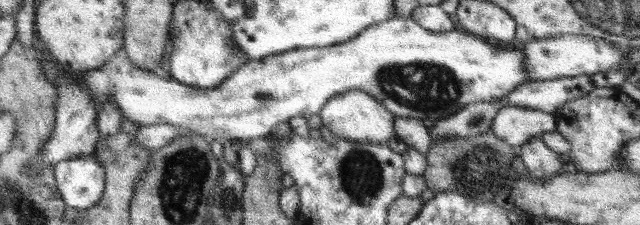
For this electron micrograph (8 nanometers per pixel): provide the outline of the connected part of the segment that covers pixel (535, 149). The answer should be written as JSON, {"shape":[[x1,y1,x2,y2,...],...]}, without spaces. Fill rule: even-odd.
{"shape":[[535,137,528,144,520,147,520,157,524,160,532,179,542,181,548,177,556,177,562,171,562,161,558,153,546,147,542,143,542,137]]}

